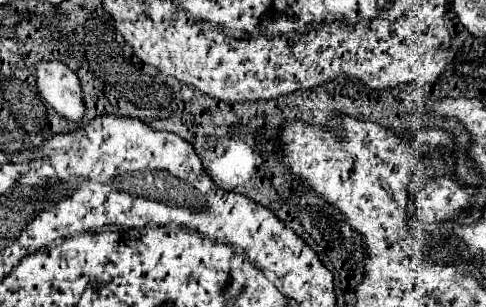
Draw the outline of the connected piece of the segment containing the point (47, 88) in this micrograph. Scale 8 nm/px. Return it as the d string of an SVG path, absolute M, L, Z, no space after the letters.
M58 61L40 63L36 67L38 91L44 95L48 105L58 111L70 123L80 125L86 113L86 103L82 99L82 87L78 77Z

